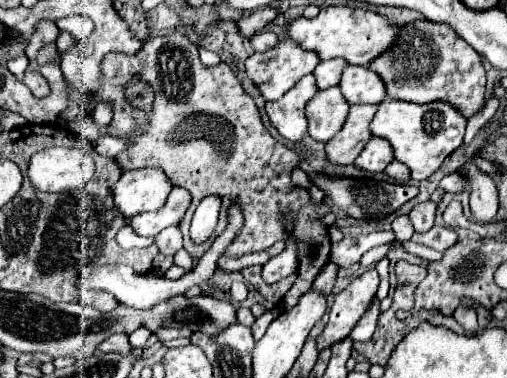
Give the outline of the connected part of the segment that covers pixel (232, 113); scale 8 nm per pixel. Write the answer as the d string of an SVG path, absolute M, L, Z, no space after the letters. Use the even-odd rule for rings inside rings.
M172 31L172 33L168 33L168 39L150 37L144 43L144 47L134 55L124 55L124 53L114 51L104 57L102 85L94 93L94 101L96 103L100 103L100 101L112 103L114 117L110 123L110 135L128 139L132 143L128 149L124 149L122 153L118 153L114 157L114 161L122 169L142 169L142 167L162 169L174 187L184 187L192 195L192 203L190 203L184 219L178 225L184 235L184 249L188 245L196 247L190 241L188 227L190 227L190 219L192 219L198 203L208 195L222 197L224 211L228 211L228 207L232 203L240 203L240 209L244 215L244 227L240 229L240 235L236 235L236 239L232 243L232 251L230 251L230 247L226 247L226 253L224 253L226 257L248 255L254 251L268 249L276 241L286 241L288 233L280 227L280 213L292 211L296 215L294 239L296 239L296 249L298 249L298 279L284 297L284 309L292 309L298 303L298 299L310 291L314 279L318 277L322 267L330 261L330 237L328 237L328 227L324 225L322 219L332 209L326 203L322 203L318 207L312 205L308 191L304 191L302 187L296 187L292 183L292 171L298 167L300 155L294 153L292 149L284 147L276 139L272 139L272 135L264 129L264 125L260 121L260 115L258 115L258 109L256 109L252 97L244 93L240 81L236 79L236 75L232 73L232 69L226 63L220 63L218 67L204 67L198 59L198 47L188 39L186 33ZM138 77L140 77L140 81L148 83L154 91L152 111L148 111L148 113L132 107L132 103L128 103L126 95L124 95L126 85L136 81ZM138 125L146 125L144 135L132 135L132 131Z

